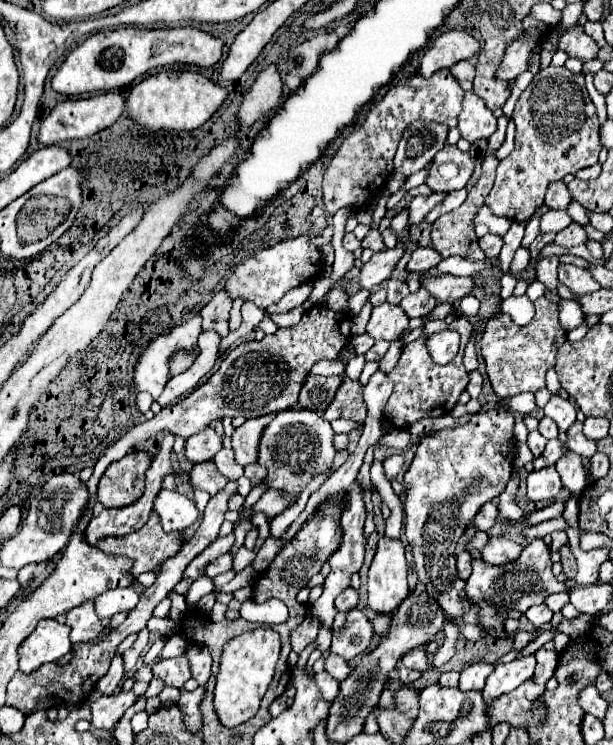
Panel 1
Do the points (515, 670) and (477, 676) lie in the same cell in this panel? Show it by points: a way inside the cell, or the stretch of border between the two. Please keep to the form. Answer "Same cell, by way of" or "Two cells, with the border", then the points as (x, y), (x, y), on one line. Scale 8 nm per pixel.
Two cells, with the border (482, 692), (482, 689), (484, 689), (486, 684), (486, 679), (492, 674), (492, 671), (494, 671), (495, 665)

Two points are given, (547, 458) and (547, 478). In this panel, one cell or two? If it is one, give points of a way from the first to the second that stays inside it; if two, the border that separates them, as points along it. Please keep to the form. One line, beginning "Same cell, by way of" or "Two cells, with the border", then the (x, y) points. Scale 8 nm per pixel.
Two cells, with the border (534, 471), (541, 471), (546, 467), (555, 465)

